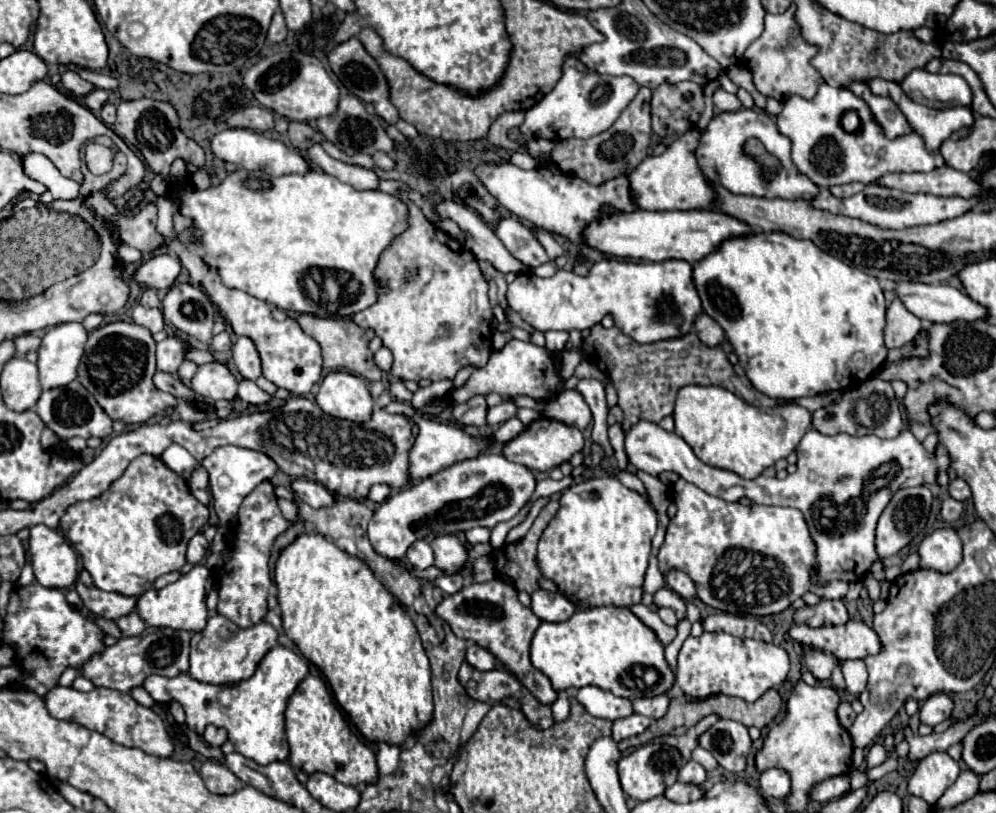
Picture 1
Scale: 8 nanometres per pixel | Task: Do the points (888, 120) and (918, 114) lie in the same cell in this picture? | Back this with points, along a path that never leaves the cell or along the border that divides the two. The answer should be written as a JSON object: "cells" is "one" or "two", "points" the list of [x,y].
{"cells":"two","points":[[868,83],[868,87],[870,87],[873,94],[891,98],[891,100],[895,101],[903,116],[906,116],[913,132]]}

